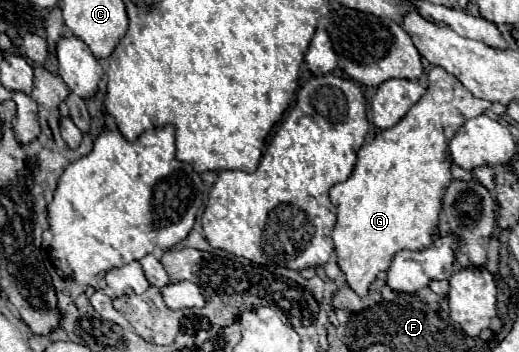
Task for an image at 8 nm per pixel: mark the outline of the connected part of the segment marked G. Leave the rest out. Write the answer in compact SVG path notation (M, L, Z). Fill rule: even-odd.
M432 67L430 73L428 73L428 89L426 89L426 93L422 95L422 99L404 115L404 119L402 119L398 125L394 125L394 127L382 131L380 135L376 135L372 143L362 145L362 147L358 149L358 159L356 159L356 165L354 165L352 175L350 175L344 183L338 183L338 185L334 185L334 187L330 189L330 199L332 199L332 203L334 203L336 209L338 209L338 223L336 223L334 233L332 233L334 251L336 251L336 255L338 255L338 265L340 265L340 269L342 269L344 275L346 275L346 283L348 283L358 295L364 297L364 295L368 293L370 283L378 277L378 273L382 273L382 271L386 271L386 269L390 267L390 261L392 261L392 257L394 257L396 251L400 251L400 249L416 249L416 251L418 251L418 249L428 249L428 247L432 245L432 241L436 239L436 233L438 233L438 215L440 215L440 209L442 209L442 195L444 195L446 187L450 185L450 181L452 181L452 175L450 175L452 159L450 159L448 143L450 143L450 139L456 135L456 131L462 127L462 123L466 123L466 119L472 119L472 117L482 115L486 109L490 109L490 105L492 105L490 101L484 101L484 99L474 97L454 75L446 73L442 67Z

